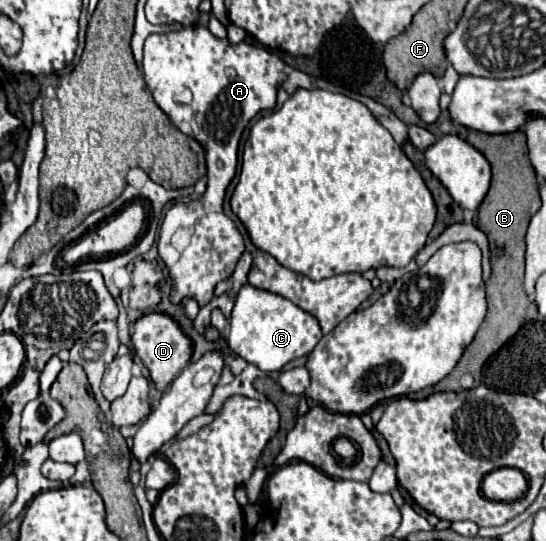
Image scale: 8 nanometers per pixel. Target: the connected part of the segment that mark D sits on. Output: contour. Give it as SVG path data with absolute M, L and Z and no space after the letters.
M151 311L143 313L137 323L133 325L131 339L135 339L135 353L143 361L143 365L149 369L149 375L157 387L157 391L167 391L177 379L177 375L191 363L193 357L193 341L189 335L183 333L181 325L165 311Z

